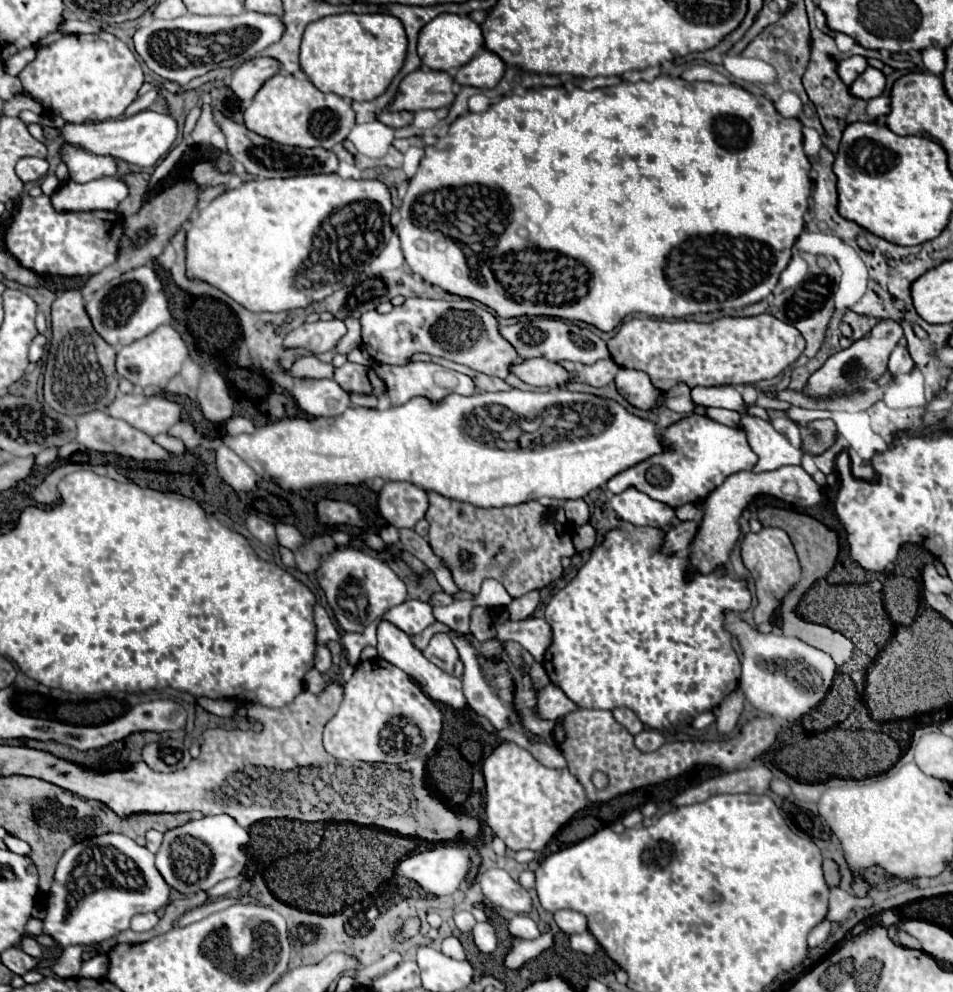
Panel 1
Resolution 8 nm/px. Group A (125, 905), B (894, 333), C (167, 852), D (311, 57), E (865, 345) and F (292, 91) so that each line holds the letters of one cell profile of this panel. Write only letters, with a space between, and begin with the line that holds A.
A
B E
C
D
F

